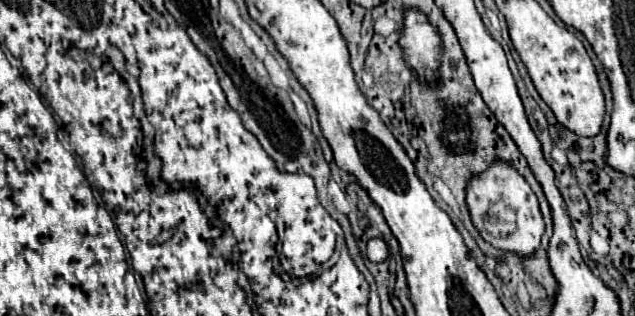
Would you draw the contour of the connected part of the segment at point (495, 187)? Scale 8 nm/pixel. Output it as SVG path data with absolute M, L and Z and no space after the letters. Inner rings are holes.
M494 163L486 173L482 173L480 177L474 177L470 181L470 185L468 185L466 203L468 203L468 209L470 209L472 221L478 227L484 241L492 243L498 249L516 251L520 255L530 255L530 253L534 253L538 249L540 237L544 233L544 219L542 219L542 213L538 209L538 199L532 193L530 185L510 165ZM494 203L504 203L506 209L516 211L516 231L514 231L512 237L492 237L492 233L486 229L486 217L488 217L488 211L490 211L490 207Z

